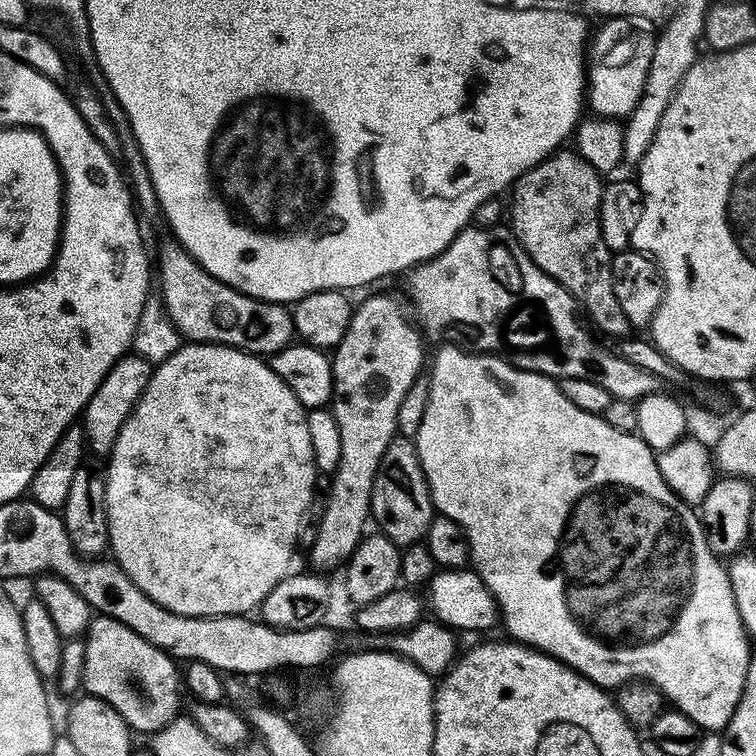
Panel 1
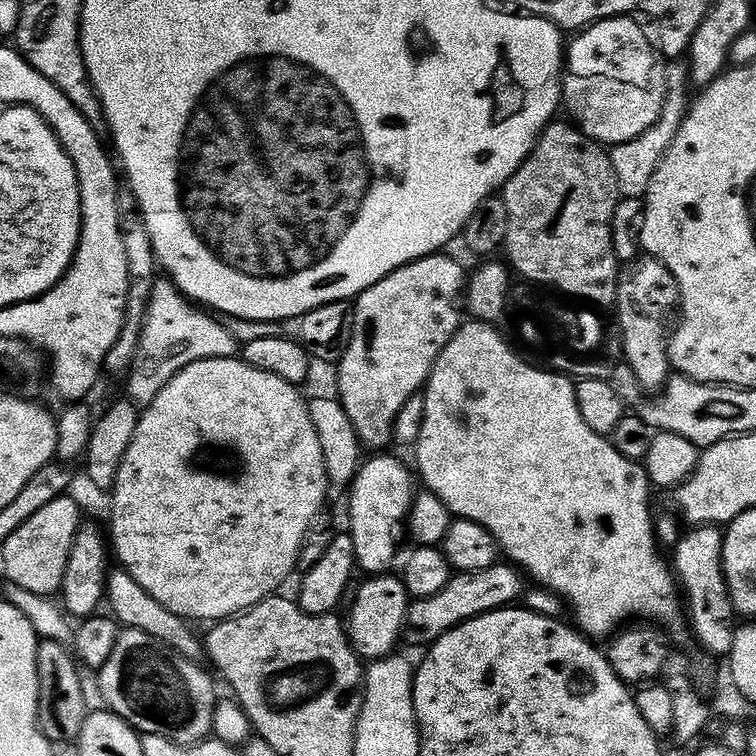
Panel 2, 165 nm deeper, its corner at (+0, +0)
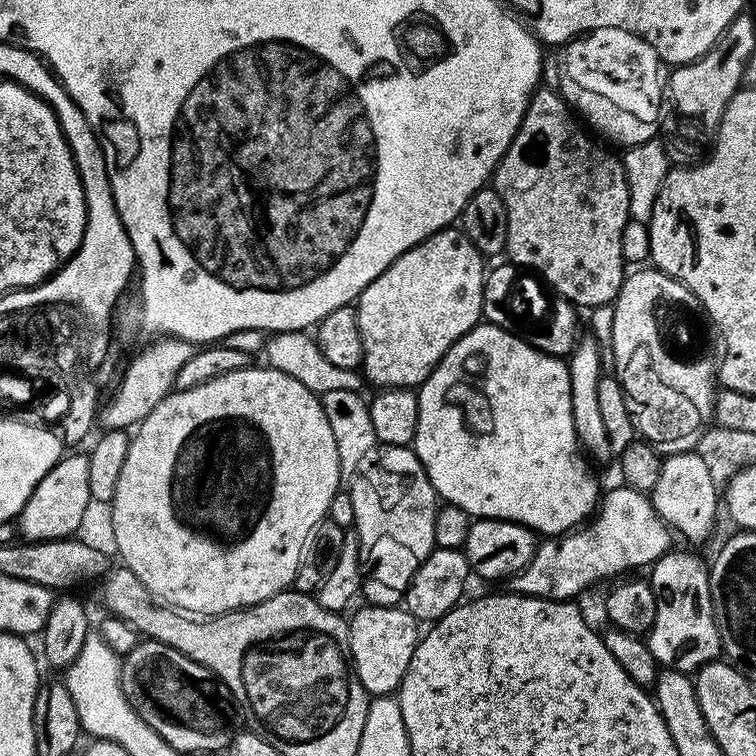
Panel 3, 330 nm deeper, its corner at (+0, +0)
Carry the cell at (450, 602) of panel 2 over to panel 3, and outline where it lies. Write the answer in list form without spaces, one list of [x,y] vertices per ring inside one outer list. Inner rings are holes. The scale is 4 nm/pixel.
[[[617,486],[610,489],[605,496],[603,493],[594,515],[580,527],[559,536],[541,539],[537,543],[534,558],[530,558],[530,562],[522,571],[510,577],[510,588],[520,596],[572,602],[577,599],[575,596],[579,592],[594,587],[599,580],[604,580],[607,576],[619,577],[621,574],[631,573],[628,572],[631,568],[647,569],[654,565],[673,547],[672,539],[673,533],[664,523],[664,519],[656,513],[651,499],[645,493]]]

